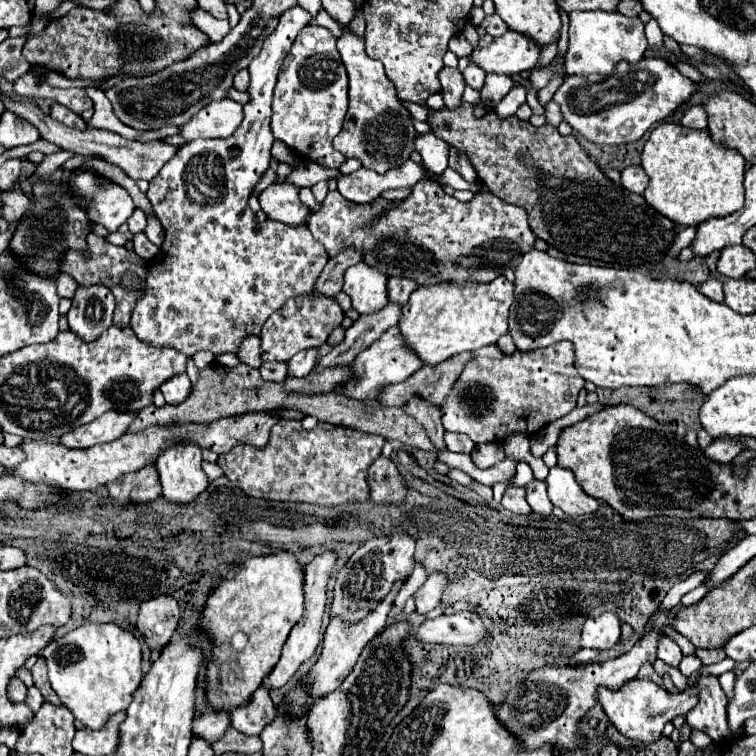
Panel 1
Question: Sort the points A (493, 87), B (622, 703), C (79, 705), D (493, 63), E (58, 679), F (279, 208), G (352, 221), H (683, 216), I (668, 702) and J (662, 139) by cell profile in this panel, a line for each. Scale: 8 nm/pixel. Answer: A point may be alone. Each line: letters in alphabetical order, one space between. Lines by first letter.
A
B I
C E
D
F
G
H J

